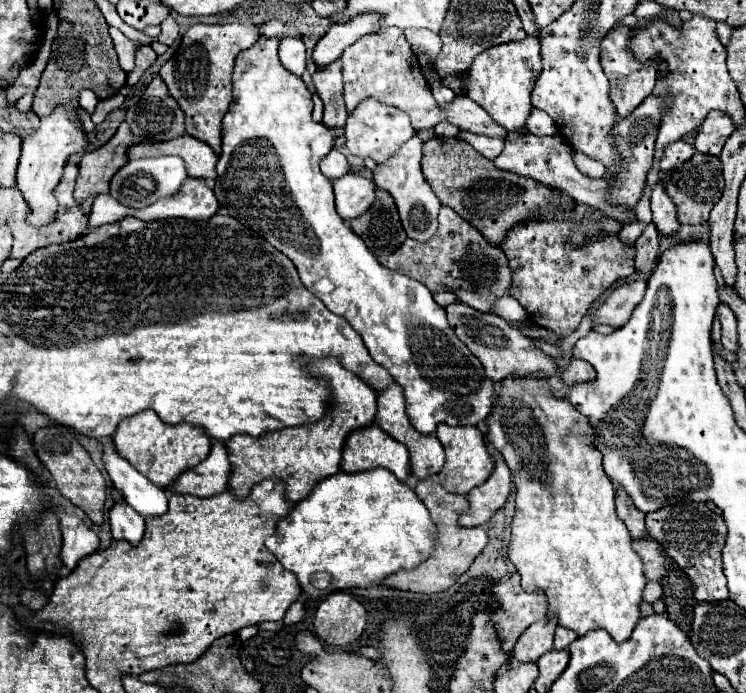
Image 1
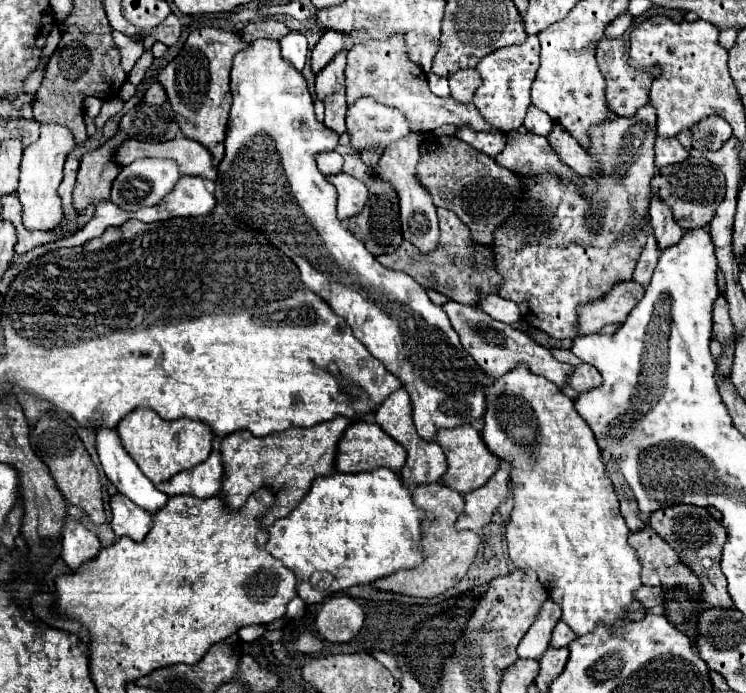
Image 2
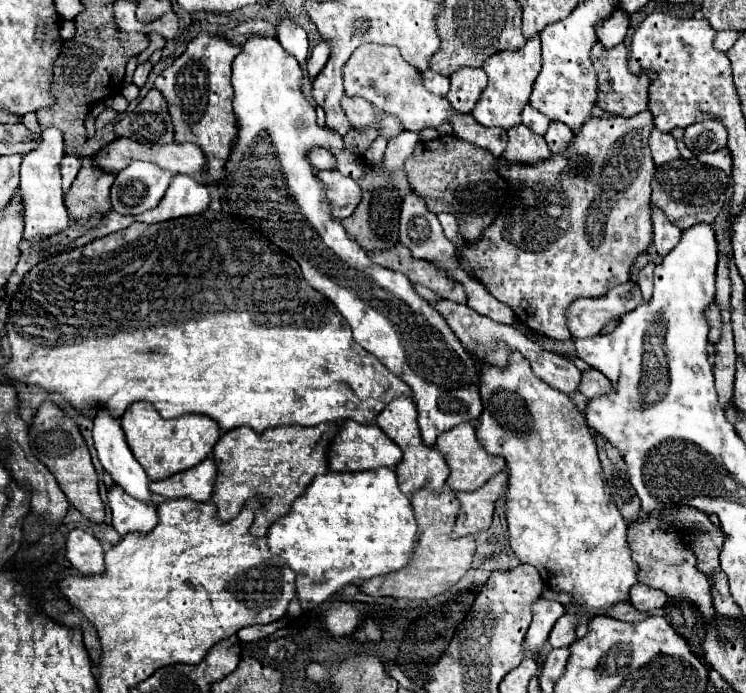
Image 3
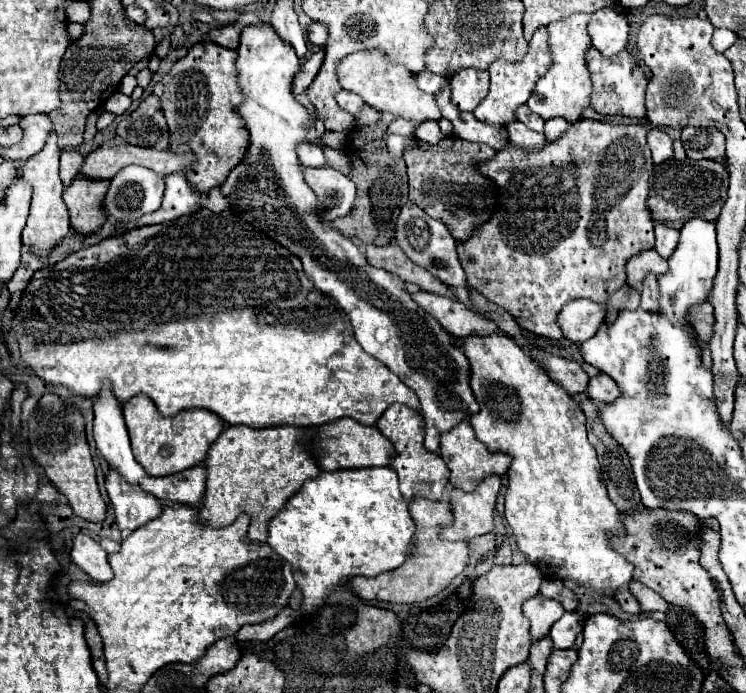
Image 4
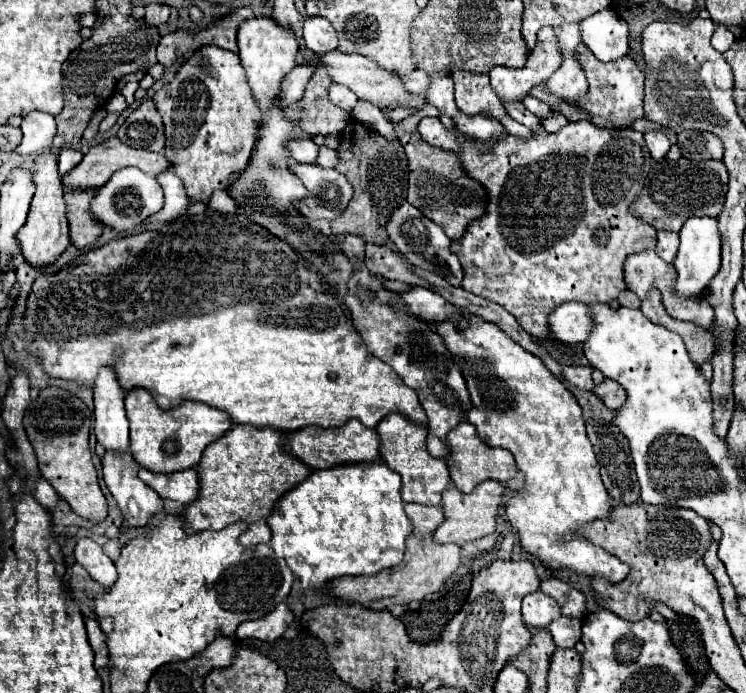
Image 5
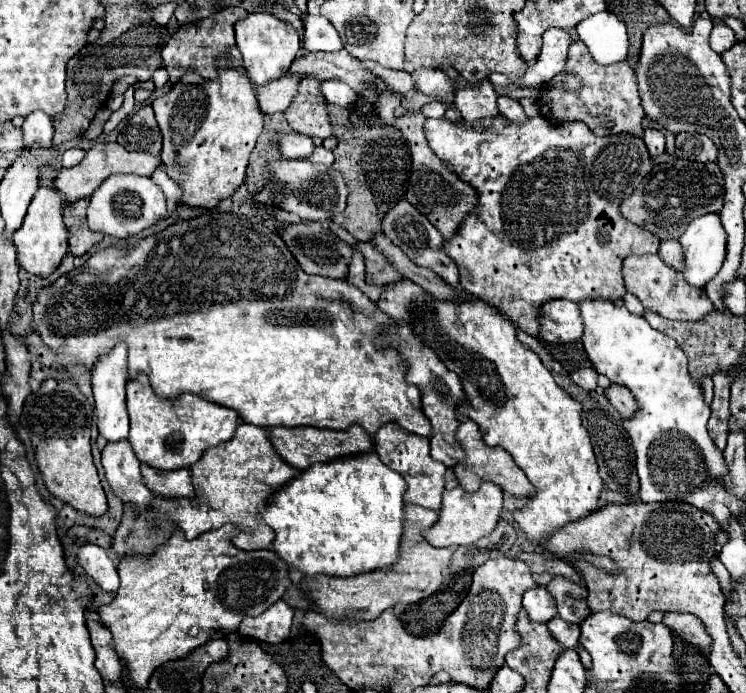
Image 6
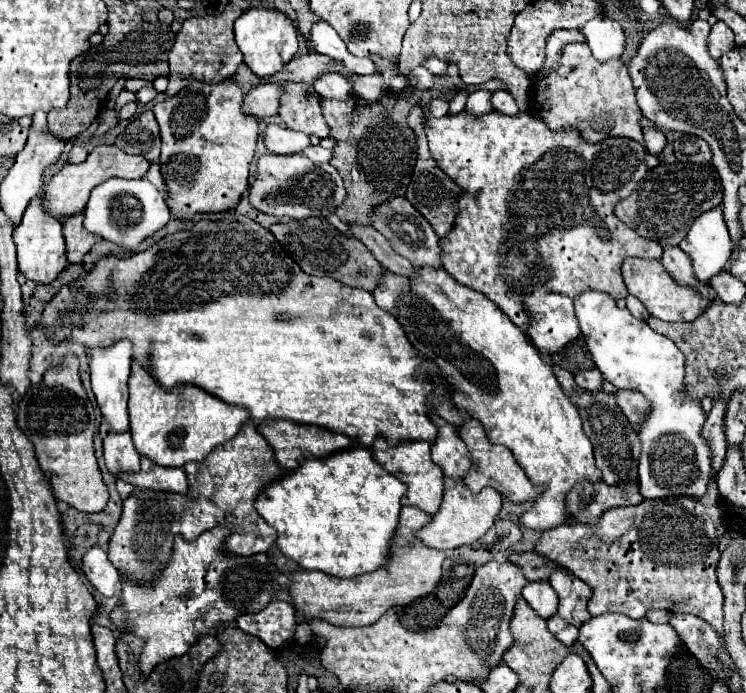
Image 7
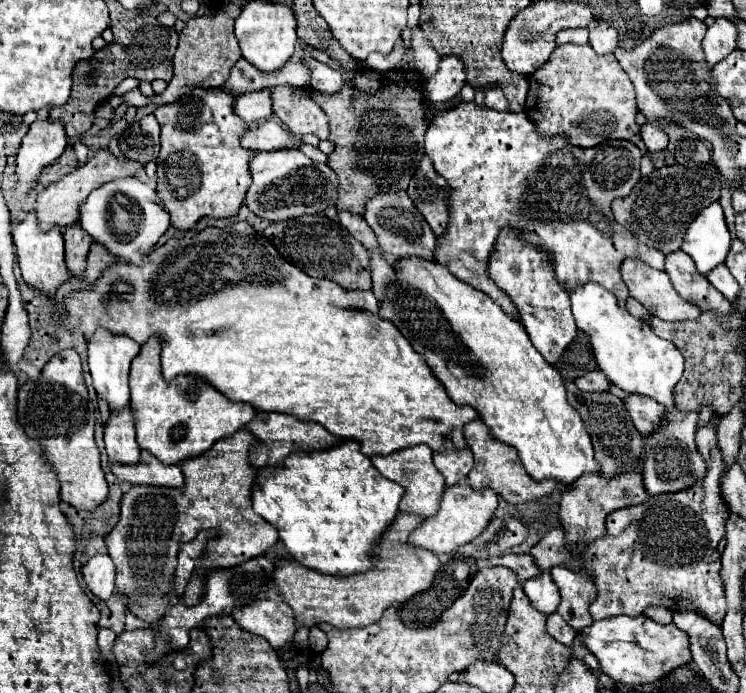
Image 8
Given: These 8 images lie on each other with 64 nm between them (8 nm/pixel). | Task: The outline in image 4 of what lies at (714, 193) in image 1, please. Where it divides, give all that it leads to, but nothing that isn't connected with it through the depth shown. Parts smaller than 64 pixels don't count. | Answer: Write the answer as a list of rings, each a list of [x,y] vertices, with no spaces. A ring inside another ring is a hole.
[[[666,160],[658,164],[652,172],[650,180],[650,196],[648,208],[652,212],[652,220],[660,220],[670,224],[672,228],[682,228],[690,218],[702,216],[706,220],[716,220],[728,192],[728,170],[722,164],[712,160]]]

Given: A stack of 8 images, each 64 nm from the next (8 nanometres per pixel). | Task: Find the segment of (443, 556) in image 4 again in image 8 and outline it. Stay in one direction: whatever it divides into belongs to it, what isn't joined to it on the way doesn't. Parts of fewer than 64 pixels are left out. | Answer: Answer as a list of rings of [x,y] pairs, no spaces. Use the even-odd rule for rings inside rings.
[[[398,512],[396,522],[388,528],[388,536],[384,536],[384,544],[380,544],[380,552],[376,552],[380,564],[364,576],[324,576],[296,562],[280,562],[274,572],[274,586],[282,600],[294,610],[296,624],[308,628],[320,622],[328,622],[336,628],[370,626],[380,620],[386,608],[400,606],[428,590],[440,570],[440,558],[430,550],[408,544],[410,532],[416,530],[422,520],[422,516],[412,512]]]

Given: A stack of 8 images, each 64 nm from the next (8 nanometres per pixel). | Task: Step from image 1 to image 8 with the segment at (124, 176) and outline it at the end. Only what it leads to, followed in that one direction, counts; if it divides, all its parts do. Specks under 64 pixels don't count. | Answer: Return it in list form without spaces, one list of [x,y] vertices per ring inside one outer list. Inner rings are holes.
[[[120,178],[92,190],[92,194],[80,206],[80,224],[112,254],[120,256],[124,262],[138,264],[168,230],[170,214],[164,210],[162,200],[150,184],[144,184],[138,178]]]

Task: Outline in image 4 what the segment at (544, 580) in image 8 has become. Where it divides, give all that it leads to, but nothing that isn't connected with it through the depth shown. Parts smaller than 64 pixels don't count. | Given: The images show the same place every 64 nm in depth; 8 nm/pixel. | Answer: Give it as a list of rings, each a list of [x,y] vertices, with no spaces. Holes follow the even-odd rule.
[[[538,594],[532,600],[524,602],[524,614],[530,620],[530,636],[536,642],[548,636],[550,626],[564,614],[564,608],[556,600],[550,600]]]

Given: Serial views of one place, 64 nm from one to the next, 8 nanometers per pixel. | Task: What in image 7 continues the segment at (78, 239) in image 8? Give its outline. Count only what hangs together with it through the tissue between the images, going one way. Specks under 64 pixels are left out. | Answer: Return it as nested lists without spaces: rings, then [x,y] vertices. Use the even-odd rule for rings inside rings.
[[[76,212],[74,216],[62,216],[62,226],[66,236],[66,254],[68,254],[68,262],[72,264],[82,262],[84,254],[102,240],[100,236],[90,234],[82,222],[84,222],[84,212]]]

